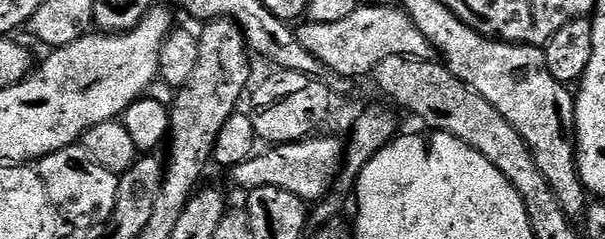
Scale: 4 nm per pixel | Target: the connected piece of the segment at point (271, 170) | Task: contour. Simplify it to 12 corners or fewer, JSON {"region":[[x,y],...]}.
{"region":[[329,136],[268,146],[230,168],[244,192],[332,190],[344,144]]}

